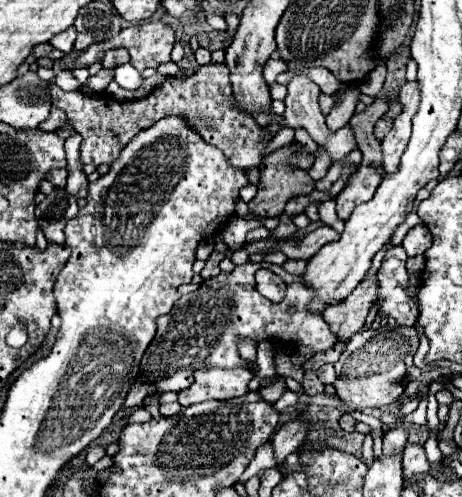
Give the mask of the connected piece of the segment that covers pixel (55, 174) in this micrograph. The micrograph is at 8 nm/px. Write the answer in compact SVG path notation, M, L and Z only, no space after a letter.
M58 168L58 170L52 170L48 172L48 182L52 182L54 186L66 186L66 180L68 180L68 170L66 168Z

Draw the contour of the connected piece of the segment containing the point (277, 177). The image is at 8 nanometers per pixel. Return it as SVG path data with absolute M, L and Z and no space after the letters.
M290 142L274 152L270 152L270 156L264 156L264 162L260 164L260 186L258 186L258 194L256 198L248 204L250 206L250 212L254 216L280 216L284 212L284 206L286 202L292 198L292 196L298 196L298 194L310 194L314 192L314 180L310 178L308 170L302 170L302 168L294 168L290 164L292 158L300 158L300 156L310 156L310 152L298 142Z

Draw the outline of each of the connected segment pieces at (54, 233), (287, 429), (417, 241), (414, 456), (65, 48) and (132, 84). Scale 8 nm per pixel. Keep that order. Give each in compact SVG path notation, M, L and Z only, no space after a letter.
M56 188L54 194L46 196L44 202L36 206L36 220L52 244L64 244L64 226L78 212L76 198L70 196L64 188Z
M294 418L290 422L286 422L274 436L272 440L272 446L274 446L274 458L276 458L276 464L282 466L286 456L296 452L298 446L304 442L304 436L306 436L306 426L304 426L304 420L300 418Z
M424 224L414 226L414 228L406 234L406 238L404 238L404 242L402 242L402 246L404 246L404 250L406 250L408 256L424 254L424 252L430 248L430 244L432 244L432 234L428 232L428 228L426 228Z
M408 442L402 454L402 466L404 466L404 478L420 476L428 470L428 460L424 454L422 442Z
M72 26L72 28L66 28L64 32L56 34L56 36L50 40L50 44L52 44L54 48L62 50L64 54L70 54L70 52L74 50L74 40L76 40L76 28Z
M122 64L122 66L116 68L114 80L116 80L122 88L126 88L126 90L138 90L144 78L142 78L142 74L140 74L136 68L132 68L132 64Z

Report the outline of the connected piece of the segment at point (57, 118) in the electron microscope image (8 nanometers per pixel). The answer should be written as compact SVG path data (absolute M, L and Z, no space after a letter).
M52 108L48 120L44 120L44 124L40 124L40 130L46 130L46 132L54 132L54 130L60 130L68 124L66 120L66 114L60 110L60 108Z

